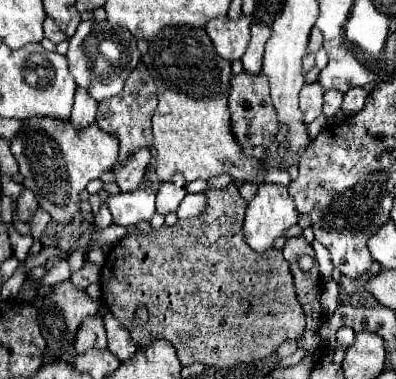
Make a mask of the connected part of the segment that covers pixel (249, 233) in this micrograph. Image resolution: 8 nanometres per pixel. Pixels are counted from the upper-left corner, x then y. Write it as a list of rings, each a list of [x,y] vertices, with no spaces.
[[[261,183],[245,209],[243,235],[247,245],[259,253],[267,251],[287,227],[297,223],[297,215],[299,213],[287,187]]]

